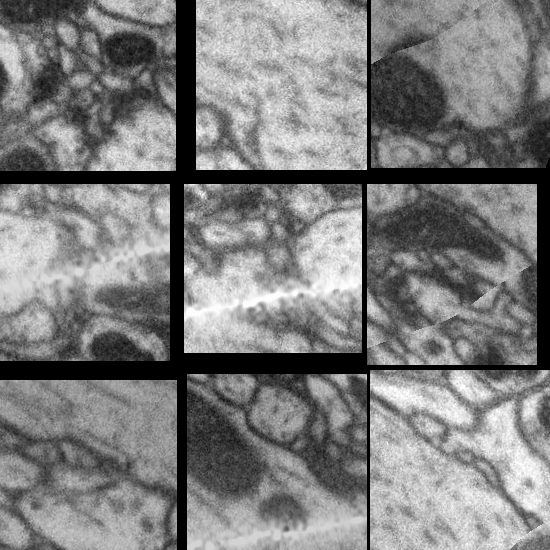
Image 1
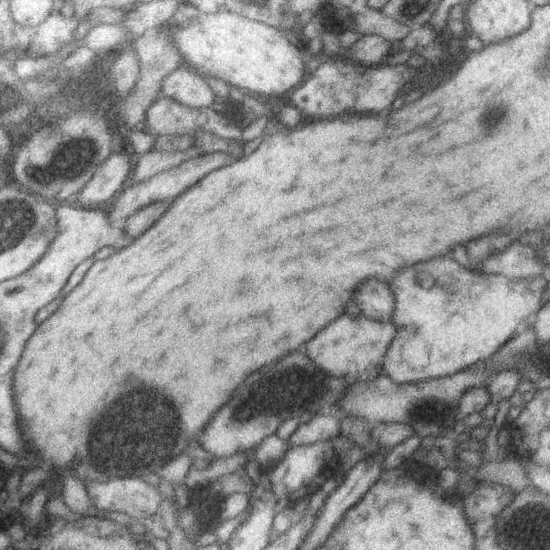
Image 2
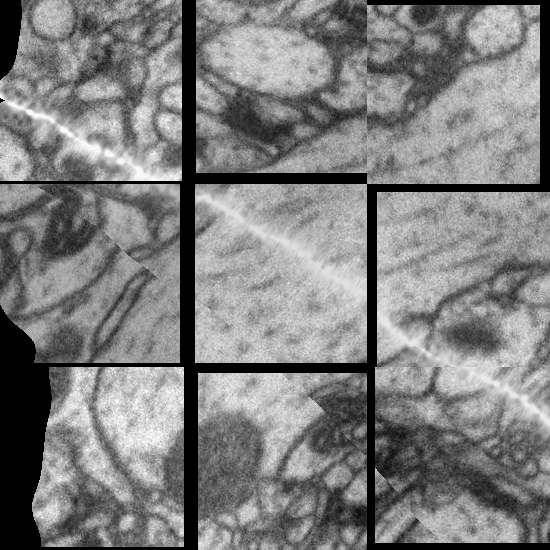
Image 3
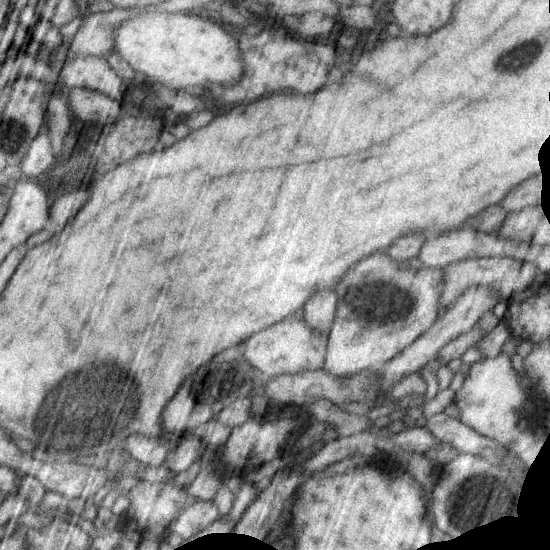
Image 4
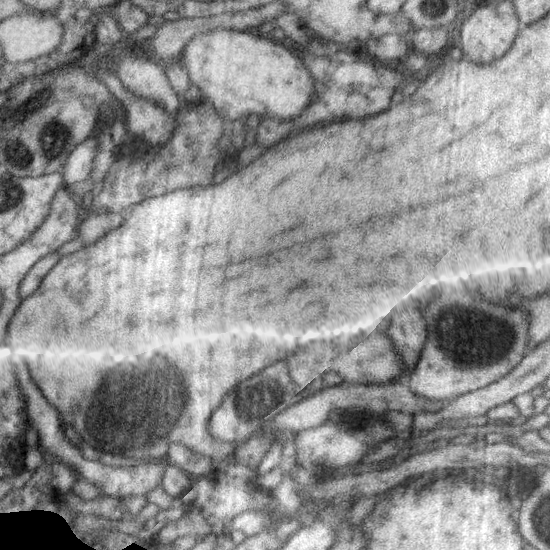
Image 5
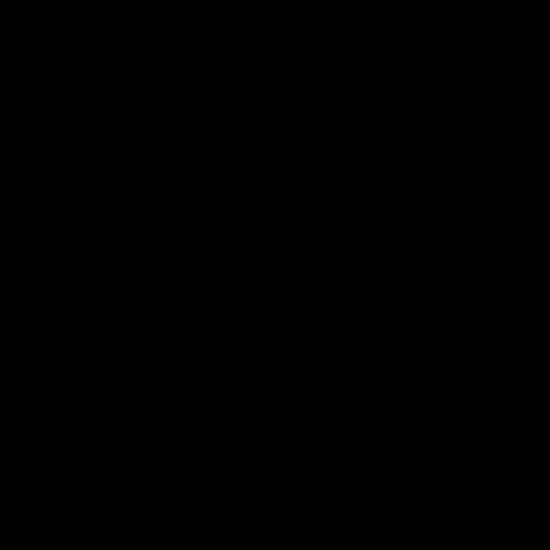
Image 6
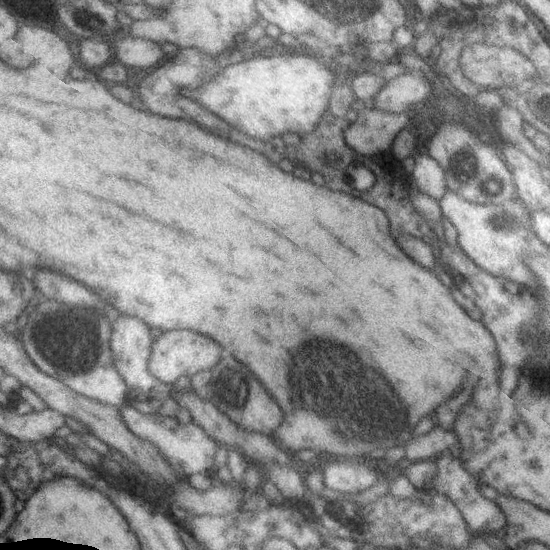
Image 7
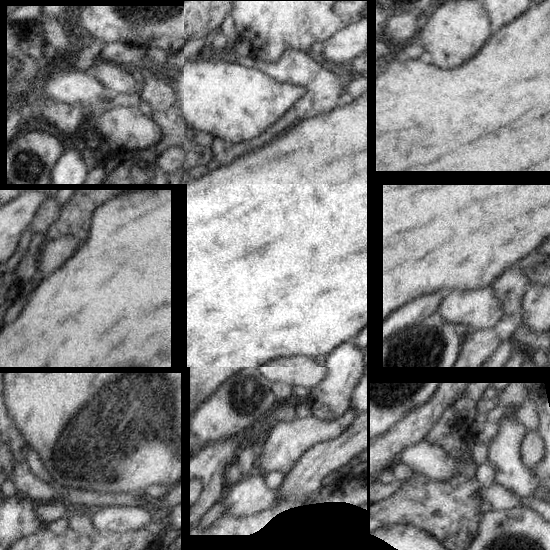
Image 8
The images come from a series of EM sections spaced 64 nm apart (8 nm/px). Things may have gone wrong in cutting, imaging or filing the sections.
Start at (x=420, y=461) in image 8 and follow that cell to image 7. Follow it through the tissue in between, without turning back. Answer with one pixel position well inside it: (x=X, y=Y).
(x=40, y=426)

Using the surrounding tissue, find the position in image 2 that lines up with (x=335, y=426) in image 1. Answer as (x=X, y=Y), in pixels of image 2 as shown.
(x=442, y=31)

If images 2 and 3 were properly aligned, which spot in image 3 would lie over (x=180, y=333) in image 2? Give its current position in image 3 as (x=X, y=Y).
(x=255, y=358)

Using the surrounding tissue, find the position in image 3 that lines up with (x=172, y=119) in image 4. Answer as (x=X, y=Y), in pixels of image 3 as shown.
(x=277, y=130)

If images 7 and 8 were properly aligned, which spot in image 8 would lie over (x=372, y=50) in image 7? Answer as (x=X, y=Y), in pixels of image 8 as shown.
(x=120, y=52)

